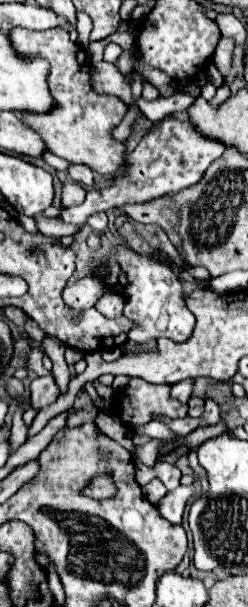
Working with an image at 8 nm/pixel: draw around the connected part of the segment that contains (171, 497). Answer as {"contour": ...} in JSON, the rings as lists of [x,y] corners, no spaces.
{"contour":[[[194,480],[190,486],[180,486],[180,488],[168,492],[168,494],[160,500],[160,506],[158,506],[160,514],[162,514],[168,522],[172,522],[172,524],[182,524],[182,514],[184,514],[186,504],[188,504],[188,500],[194,496],[194,492],[200,490],[200,488],[202,488],[200,480]]]}

